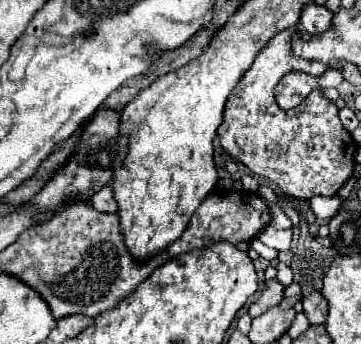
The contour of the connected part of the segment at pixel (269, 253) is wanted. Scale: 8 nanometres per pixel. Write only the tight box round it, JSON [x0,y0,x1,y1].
[252,239,278,261]

